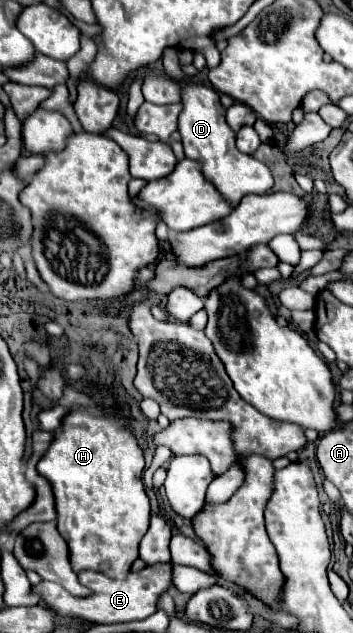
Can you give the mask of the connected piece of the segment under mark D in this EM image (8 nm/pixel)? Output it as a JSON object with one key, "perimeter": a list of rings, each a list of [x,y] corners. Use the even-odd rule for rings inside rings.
{"perimeter":[[[165,49],[163,51],[163,67],[165,73],[183,83],[183,111],[179,115],[179,133],[181,133],[181,141],[185,147],[185,155],[187,159],[199,161],[201,163],[201,173],[207,181],[211,181],[217,191],[221,191],[221,195],[233,205],[237,207],[241,197],[249,195],[249,193],[267,193],[273,187],[273,177],[271,171],[265,163],[257,161],[251,155],[239,153],[239,149],[235,147],[235,133],[231,131],[231,127],[225,123],[225,107],[219,101],[219,93],[213,87],[201,83],[192,82],[187,75],[183,75],[179,59],[177,59],[177,49]]]}

